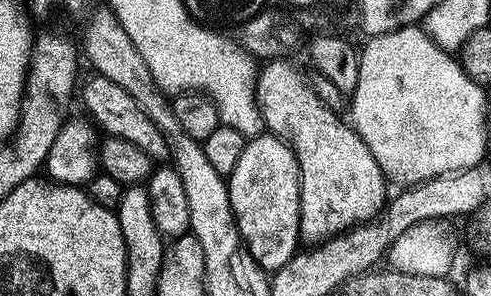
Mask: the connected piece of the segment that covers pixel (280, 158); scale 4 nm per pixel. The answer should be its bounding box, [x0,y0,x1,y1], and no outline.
[227,135,299,271]

